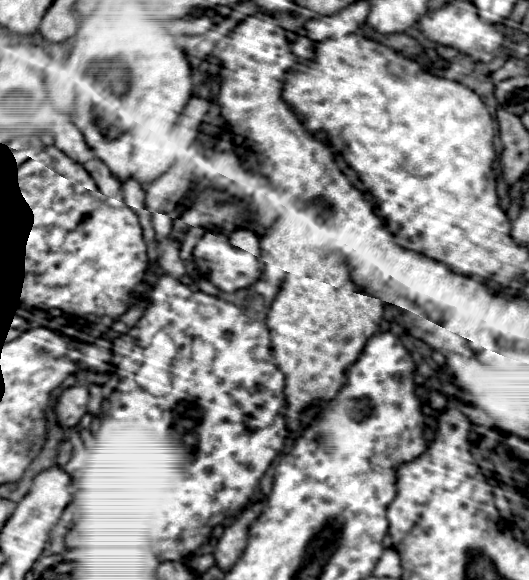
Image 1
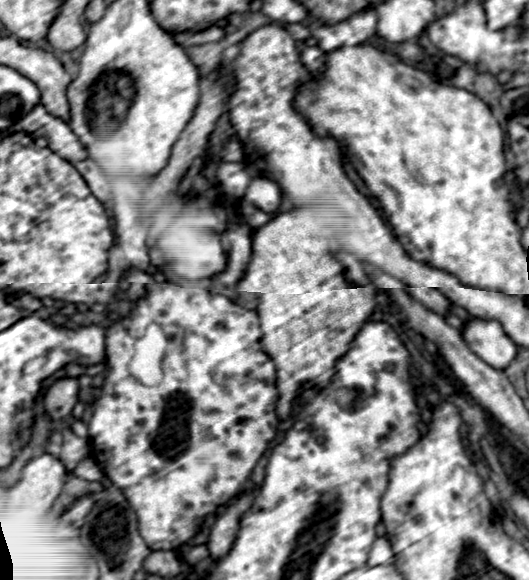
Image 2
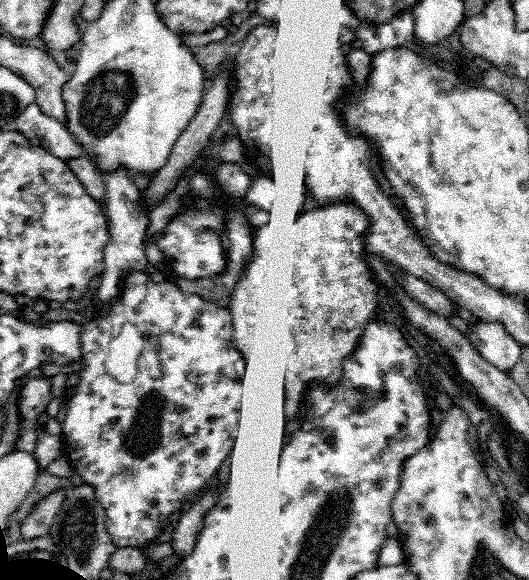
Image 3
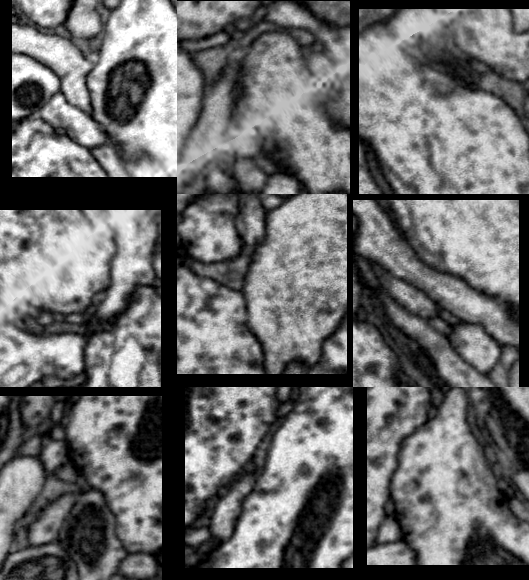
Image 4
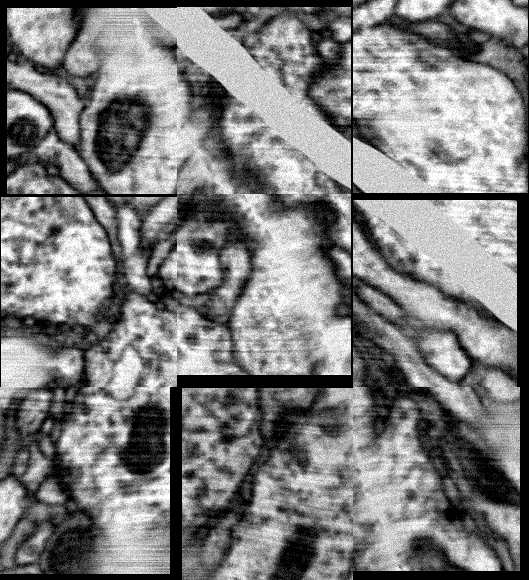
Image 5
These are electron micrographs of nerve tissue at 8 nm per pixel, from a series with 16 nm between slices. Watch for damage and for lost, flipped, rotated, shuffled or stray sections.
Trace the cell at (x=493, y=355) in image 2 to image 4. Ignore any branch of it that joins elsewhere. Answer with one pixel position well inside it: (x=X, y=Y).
(x=474, y=346)

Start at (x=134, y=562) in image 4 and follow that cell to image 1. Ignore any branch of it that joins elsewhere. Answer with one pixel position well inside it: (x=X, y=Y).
(x=174, y=575)

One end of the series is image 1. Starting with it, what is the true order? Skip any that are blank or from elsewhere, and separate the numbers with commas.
1, 5, 2, 3, 4

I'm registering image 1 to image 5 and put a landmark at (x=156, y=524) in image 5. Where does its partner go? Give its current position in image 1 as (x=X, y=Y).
(x=188, y=525)

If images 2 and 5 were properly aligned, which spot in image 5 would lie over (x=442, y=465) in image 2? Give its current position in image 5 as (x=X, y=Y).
(x=398, y=464)

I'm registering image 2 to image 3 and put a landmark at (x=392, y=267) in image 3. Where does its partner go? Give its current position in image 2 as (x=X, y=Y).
(x=367, y=265)

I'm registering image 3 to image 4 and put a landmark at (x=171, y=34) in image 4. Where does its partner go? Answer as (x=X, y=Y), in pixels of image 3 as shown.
(x=157, y=45)

